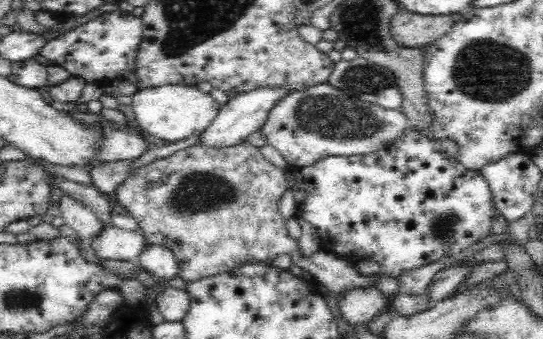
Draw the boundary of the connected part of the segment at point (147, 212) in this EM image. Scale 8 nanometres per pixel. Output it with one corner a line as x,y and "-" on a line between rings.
247,141
226,146
204,145
200,142
168,157
161,157
129,174
116,188
116,201
137,220
139,229
147,236
149,244
165,246
176,254
176,261
180,261
179,277
187,282
224,274
244,264
271,264
281,254
288,254
292,258
292,265
316,278
327,288
327,295
337,302
340,302
348,291
373,287
379,275
388,276
382,272
364,276
344,258
321,250
312,256
302,256
298,240
292,239
288,234
287,220
278,211
278,202
287,190
284,177
286,171
268,162
259,149

